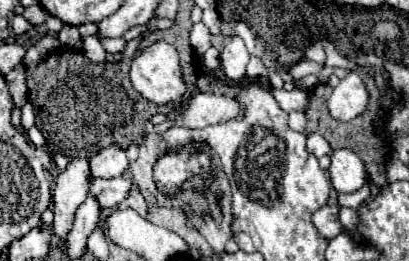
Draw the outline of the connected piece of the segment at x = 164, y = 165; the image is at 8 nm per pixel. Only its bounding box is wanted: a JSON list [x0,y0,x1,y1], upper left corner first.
[154,143,212,195]

